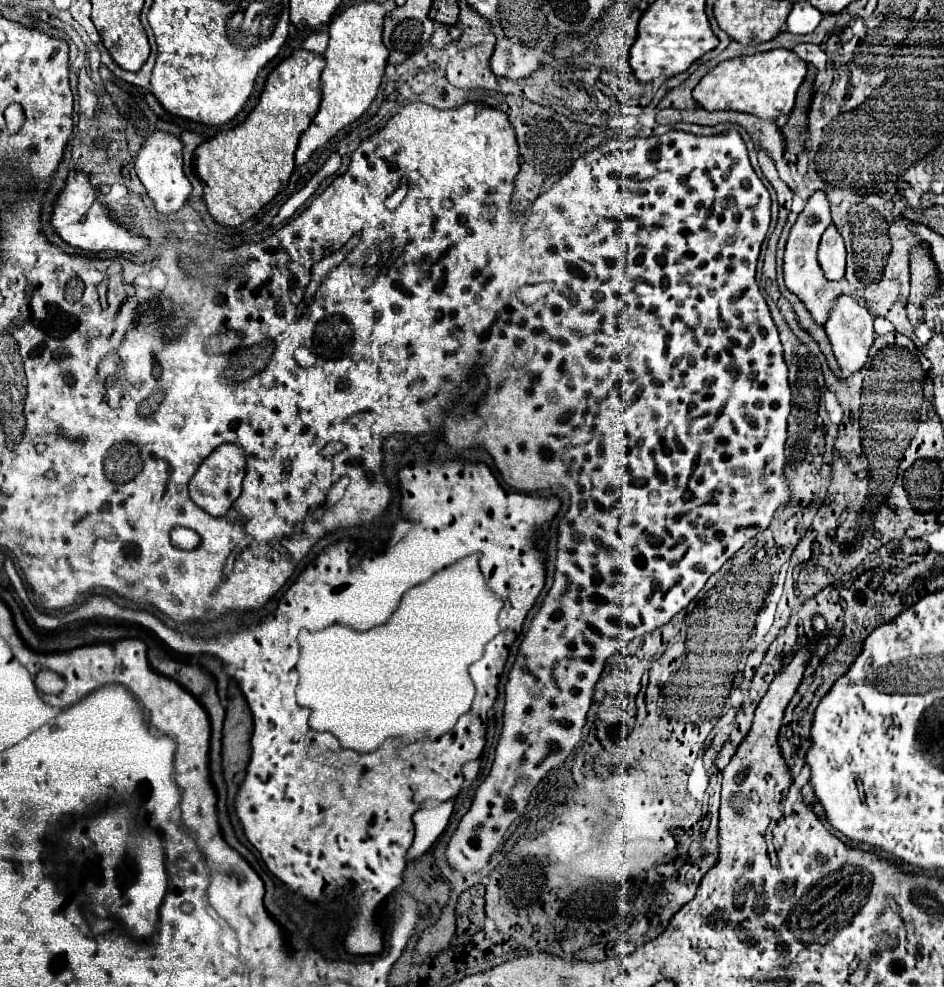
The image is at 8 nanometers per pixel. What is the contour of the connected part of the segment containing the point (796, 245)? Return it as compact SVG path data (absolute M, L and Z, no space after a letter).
M814 191L804 209L800 211L796 223L792 225L790 229L790 235L788 235L788 241L786 241L786 251L784 251L784 281L786 281L786 287L796 293L808 307L808 311L812 313L814 321L824 325L826 319L828 319L828 311L832 307L832 301L836 295L842 293L842 287L840 283L832 283L830 279L824 279L824 271L820 271L820 263L816 259L816 247L818 247L818 241L824 233L824 229L832 223L832 215L830 215L830 201L826 197L824 191Z

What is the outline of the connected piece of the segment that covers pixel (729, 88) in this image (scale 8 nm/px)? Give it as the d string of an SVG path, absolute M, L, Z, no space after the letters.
M770 49L764 53L742 55L718 63L708 75L700 79L692 91L698 105L708 111L734 109L754 113L762 119L776 119L782 113L790 113L794 107L796 91L806 77L806 63L790 49Z

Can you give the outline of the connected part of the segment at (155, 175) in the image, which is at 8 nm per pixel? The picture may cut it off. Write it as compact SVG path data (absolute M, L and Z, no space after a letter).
M154 131L154 135L148 137L144 147L136 155L136 175L146 187L148 195L154 199L156 209L160 213L174 213L178 211L188 195L192 193L192 183L188 181L184 173L184 163L182 163L182 141L174 137L172 133L166 131Z

